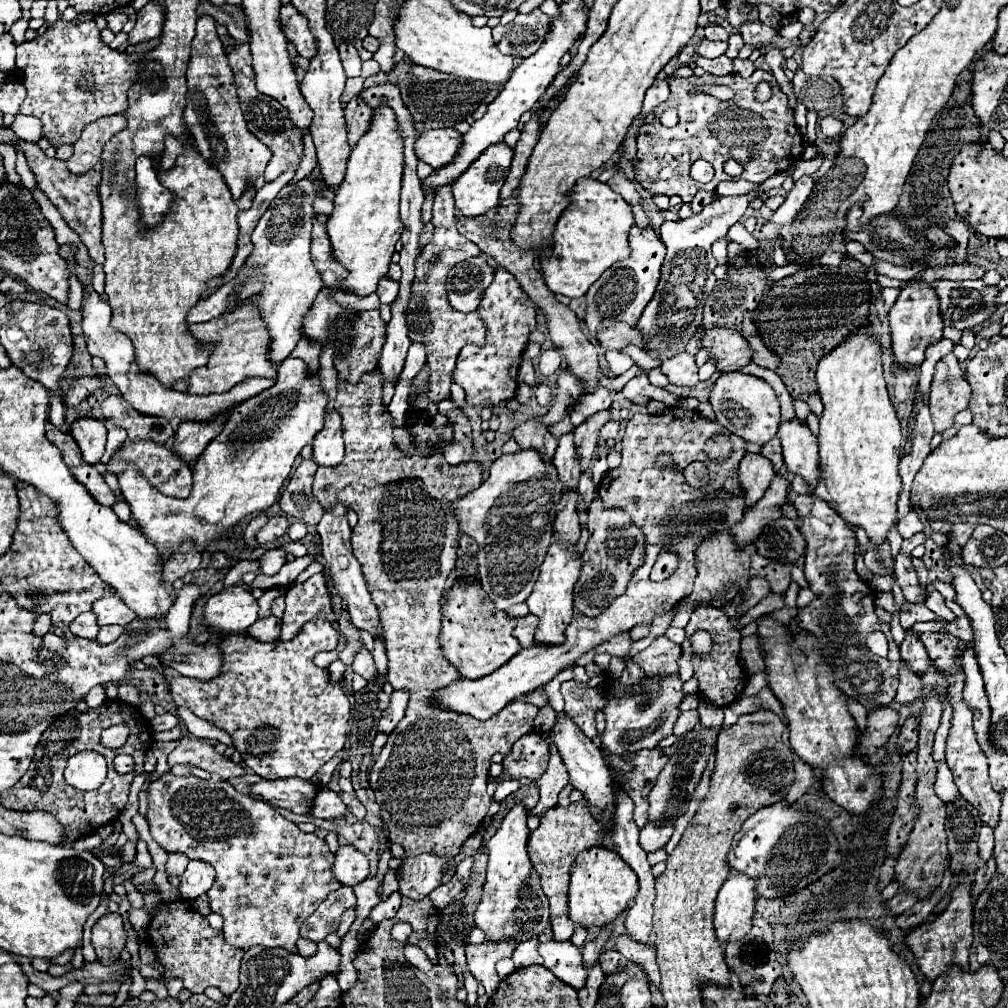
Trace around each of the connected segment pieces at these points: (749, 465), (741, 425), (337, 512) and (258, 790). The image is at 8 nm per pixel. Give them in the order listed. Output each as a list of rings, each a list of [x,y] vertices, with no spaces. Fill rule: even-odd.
[[[747,453],[739,465],[739,485],[745,497],[745,507],[751,509],[767,491],[775,471],[771,461],[761,457],[759,453]]]
[[[733,371],[727,375],[723,373],[715,381],[709,403],[717,415],[717,423],[721,423],[729,433],[733,433],[745,441],[757,443],[757,445],[765,445],[767,441],[771,441],[781,423],[779,401],[777,401],[775,391],[771,389],[771,385],[759,377],[743,375],[739,371]]]
[[[337,501],[331,509],[325,511],[325,515],[321,517],[319,525],[317,525],[317,533],[321,537],[321,557],[323,563],[331,575],[331,581],[335,585],[335,589],[339,591],[341,599],[349,605],[349,613],[351,613],[351,621],[357,629],[369,631],[371,637],[379,637],[383,639],[383,629],[381,629],[381,621],[379,621],[379,611],[377,605],[371,601],[365,577],[361,573],[359,561],[355,559],[353,551],[351,551],[351,527],[347,523],[347,511],[349,507],[341,501]]]
[[[277,779],[277,781],[257,781],[251,785],[251,795],[257,795],[271,803],[273,807],[283,807],[293,813],[309,813],[311,799],[317,787],[309,781],[293,779]]]

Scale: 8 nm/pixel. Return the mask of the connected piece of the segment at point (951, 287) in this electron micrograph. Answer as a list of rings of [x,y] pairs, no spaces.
[[[981,279],[977,281],[935,281],[931,283],[937,289],[939,301],[941,301],[941,315],[943,315],[943,323],[945,325],[953,325],[955,329],[973,329],[977,325],[981,325],[983,321],[991,319],[997,311],[997,297],[999,297],[999,289],[997,285],[987,287]]]

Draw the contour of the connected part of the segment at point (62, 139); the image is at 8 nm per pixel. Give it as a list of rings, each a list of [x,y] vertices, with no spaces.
[[[57,21],[55,27],[49,27],[45,31],[45,35],[33,41],[25,41],[17,47],[17,67],[23,71],[23,85],[27,87],[27,97],[21,105],[21,113],[33,115],[43,123],[43,137],[47,137],[53,147],[63,143],[75,143],[83,127],[97,121],[99,117],[123,113],[127,105],[127,89],[137,75],[137,61],[133,61],[133,55],[105,47],[101,43],[95,21]]]

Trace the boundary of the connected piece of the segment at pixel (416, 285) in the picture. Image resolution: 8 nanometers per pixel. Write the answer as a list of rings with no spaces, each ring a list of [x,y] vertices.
[[[451,187],[441,189],[433,201],[433,239],[423,247],[421,257],[415,261],[415,277],[411,285],[411,301],[407,305],[407,329],[409,329],[409,339],[419,341],[427,349],[427,365],[429,365],[429,381],[423,389],[413,393],[409,397],[409,403],[425,409],[429,403],[441,403],[443,399],[451,399],[451,375],[453,375],[453,365],[457,361],[457,353],[461,347],[467,343],[477,343],[483,345],[485,341],[485,323],[477,313],[459,313],[455,311],[449,301],[447,301],[447,291],[445,291],[445,279],[447,273],[451,271],[453,265],[459,261],[465,261],[469,257],[479,255],[481,251],[477,245],[473,245],[469,239],[465,239],[457,227],[455,227],[455,215],[457,209],[453,205],[453,193]]]

